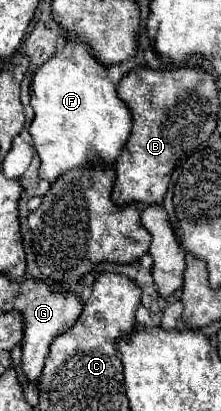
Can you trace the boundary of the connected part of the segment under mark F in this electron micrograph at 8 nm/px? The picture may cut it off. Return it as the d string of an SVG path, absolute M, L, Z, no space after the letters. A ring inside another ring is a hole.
M67 40L61 52L57 52L51 60L47 60L43 66L37 68L31 84L31 106L35 110L35 118L29 126L29 134L41 160L39 178L51 184L65 172L75 168L87 168L97 164L113 166L131 134L129 110L117 98L115 86L107 78L107 70L103 70L101 64L93 60L89 48L85 48L85 44L77 40Z

